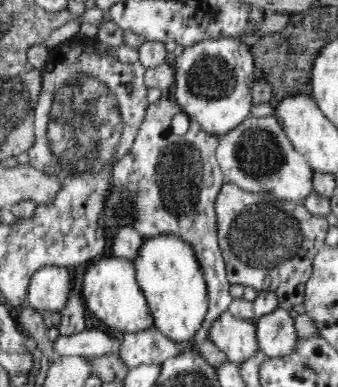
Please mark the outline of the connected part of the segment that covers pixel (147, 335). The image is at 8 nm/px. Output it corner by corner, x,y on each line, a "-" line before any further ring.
153,325
138,332
124,334
123,340
121,341
119,357
129,366
129,369
141,364
156,363
163,365
166,359
179,355
179,352
182,351
184,346
185,345
177,345
170,341
170,339
167,339
162,333
159,333
157,328

